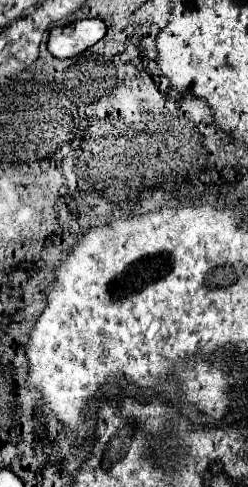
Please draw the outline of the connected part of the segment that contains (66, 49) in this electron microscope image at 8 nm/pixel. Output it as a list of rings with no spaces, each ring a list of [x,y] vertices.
[[[96,18],[76,20],[68,26],[58,26],[50,30],[48,50],[56,58],[72,58],[92,44],[96,44],[106,34],[106,24]]]

